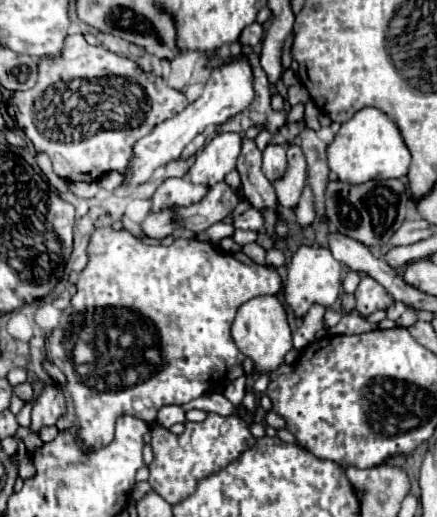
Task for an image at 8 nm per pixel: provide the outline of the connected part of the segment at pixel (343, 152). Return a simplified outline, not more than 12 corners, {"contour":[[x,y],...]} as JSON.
{"contour":[[380,109],[342,123],[326,153],[350,185],[398,179],[410,151]]}

